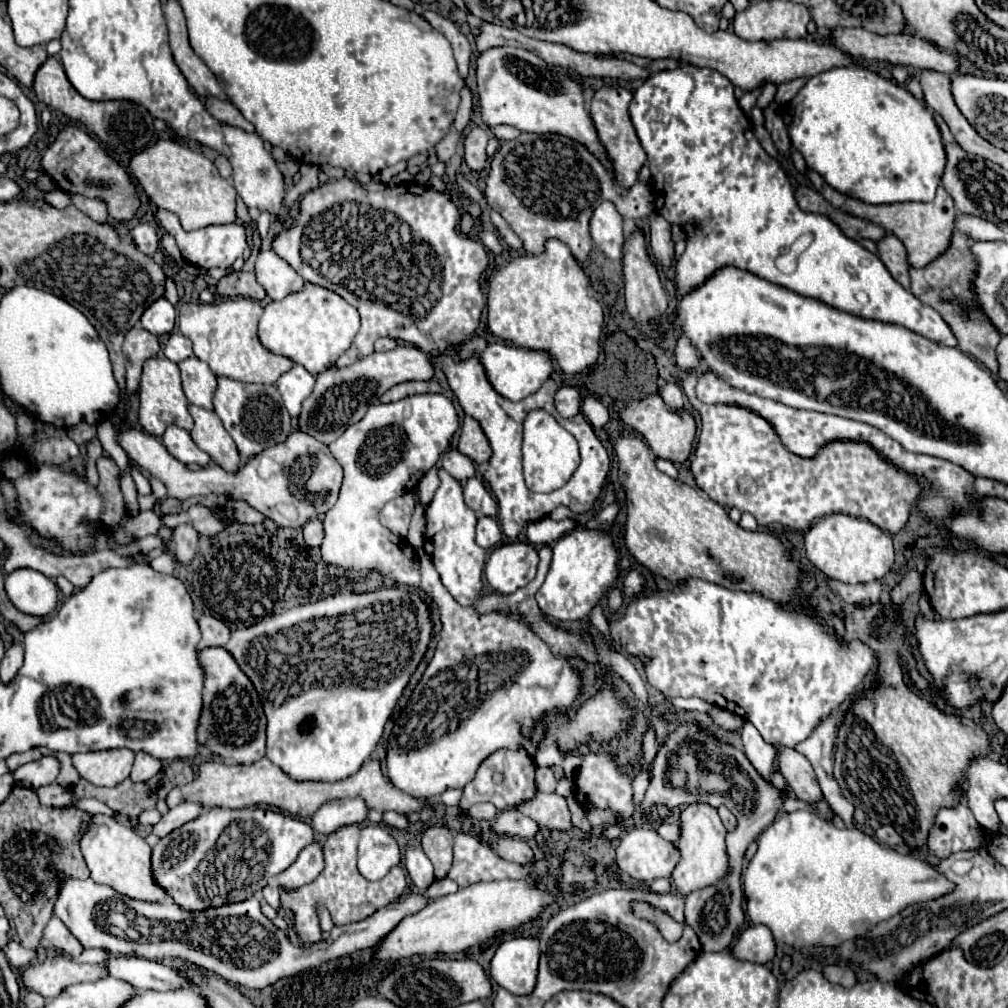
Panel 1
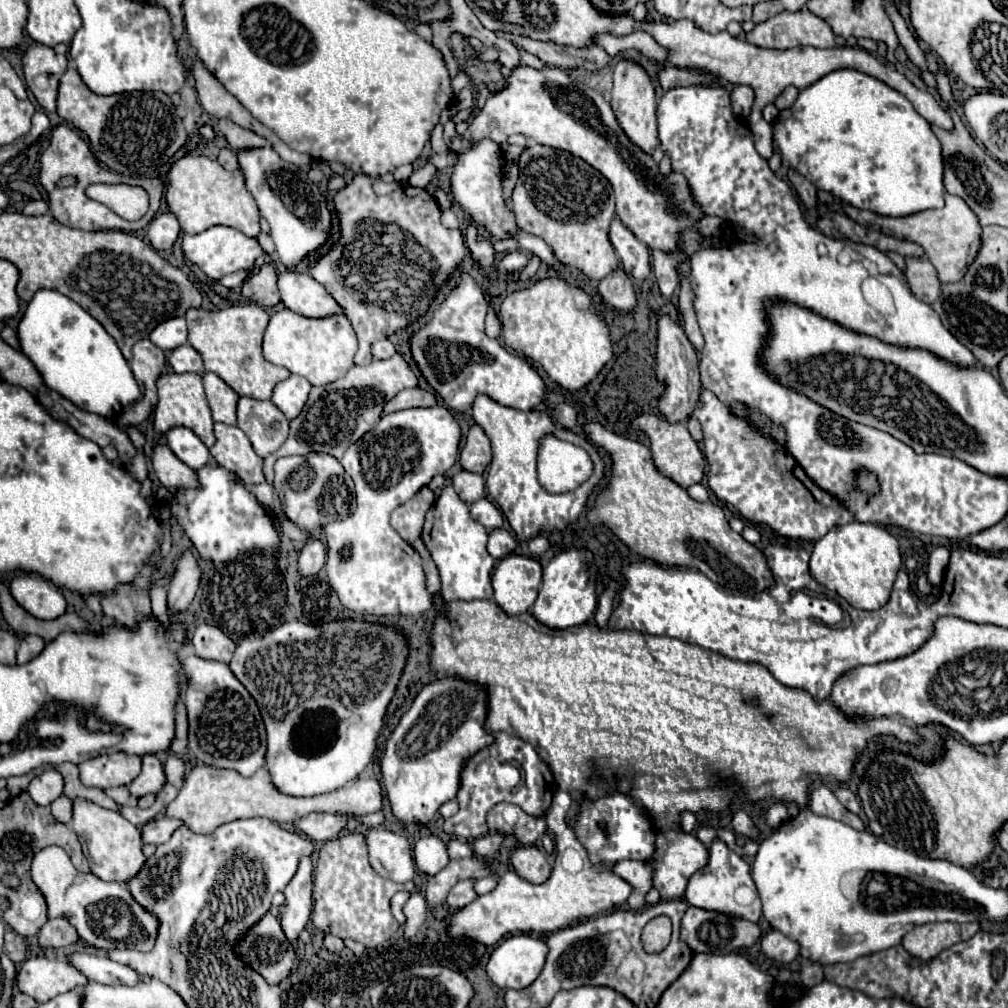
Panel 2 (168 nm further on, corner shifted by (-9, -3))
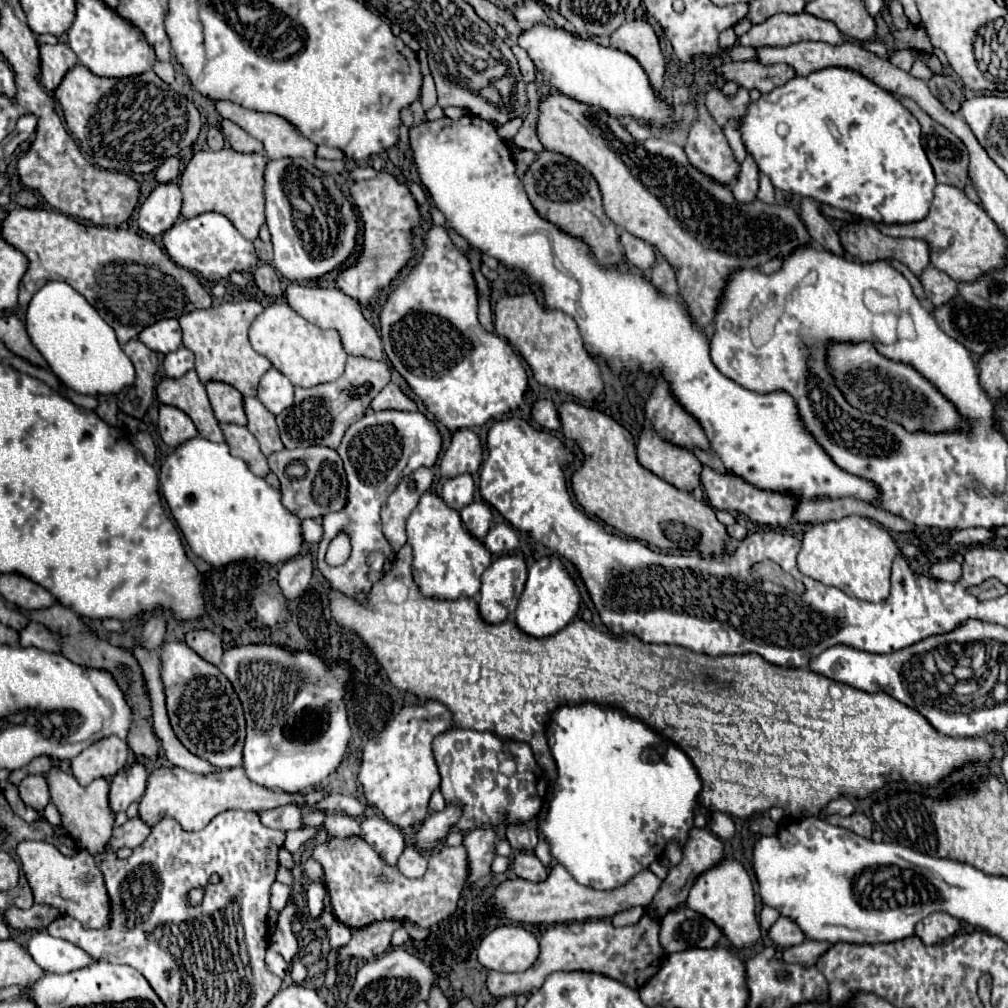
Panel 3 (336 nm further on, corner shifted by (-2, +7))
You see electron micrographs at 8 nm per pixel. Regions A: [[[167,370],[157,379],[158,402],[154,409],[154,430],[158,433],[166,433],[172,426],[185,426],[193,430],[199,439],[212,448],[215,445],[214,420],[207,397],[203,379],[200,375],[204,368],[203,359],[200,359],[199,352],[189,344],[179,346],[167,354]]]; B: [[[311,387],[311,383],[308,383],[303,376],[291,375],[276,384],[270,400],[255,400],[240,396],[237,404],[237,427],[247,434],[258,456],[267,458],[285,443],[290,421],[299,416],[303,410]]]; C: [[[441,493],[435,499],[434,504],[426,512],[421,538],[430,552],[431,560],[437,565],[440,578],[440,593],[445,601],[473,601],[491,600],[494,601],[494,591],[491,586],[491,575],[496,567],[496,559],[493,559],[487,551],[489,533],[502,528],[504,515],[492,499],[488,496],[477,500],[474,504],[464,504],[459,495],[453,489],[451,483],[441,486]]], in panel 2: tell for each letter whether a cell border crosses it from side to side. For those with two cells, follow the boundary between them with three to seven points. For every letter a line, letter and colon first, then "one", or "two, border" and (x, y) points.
A: two, border (168, 369), (178, 373), (190, 371), (199, 373)
B: two, border (270, 398), (270, 401), (290, 420)
C: two, border (469, 505), (468, 512), (470, 517), (477, 521), (488, 533)

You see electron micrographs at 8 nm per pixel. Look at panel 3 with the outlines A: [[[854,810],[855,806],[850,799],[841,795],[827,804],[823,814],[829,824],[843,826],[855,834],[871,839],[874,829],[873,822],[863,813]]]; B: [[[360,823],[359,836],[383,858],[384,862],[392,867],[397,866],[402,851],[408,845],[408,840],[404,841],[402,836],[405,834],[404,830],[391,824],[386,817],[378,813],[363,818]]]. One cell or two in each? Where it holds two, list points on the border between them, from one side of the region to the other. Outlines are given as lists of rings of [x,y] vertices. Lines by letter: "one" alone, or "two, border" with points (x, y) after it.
A: two, border (854, 812), (847, 815), (839, 813), (824, 815)
B: one

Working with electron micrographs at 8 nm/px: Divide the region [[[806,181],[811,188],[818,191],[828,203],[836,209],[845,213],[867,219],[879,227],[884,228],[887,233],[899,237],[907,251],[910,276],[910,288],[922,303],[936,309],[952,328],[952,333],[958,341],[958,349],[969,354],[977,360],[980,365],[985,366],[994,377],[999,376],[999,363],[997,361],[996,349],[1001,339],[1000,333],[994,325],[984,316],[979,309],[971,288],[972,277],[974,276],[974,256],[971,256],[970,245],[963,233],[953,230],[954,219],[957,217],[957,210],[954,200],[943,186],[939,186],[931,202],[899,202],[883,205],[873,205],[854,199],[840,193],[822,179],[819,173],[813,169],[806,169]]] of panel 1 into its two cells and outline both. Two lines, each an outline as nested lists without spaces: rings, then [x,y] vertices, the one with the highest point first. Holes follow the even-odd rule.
[[[806,169],[805,174],[808,185],[818,191],[836,209],[841,209],[841,211],[855,217],[861,217],[861,219],[867,219],[867,221],[884,228],[887,233],[899,237],[900,242],[906,248],[908,263],[912,267],[925,267],[938,255],[944,253],[947,245],[950,244],[951,235],[954,232],[954,219],[957,217],[958,212],[952,196],[946,192],[943,186],[938,187],[934,200],[931,202],[899,202],[873,205],[860,201],[860,199],[854,199],[854,197],[847,196],[830,187],[820,174],[813,171],[813,169]]]
[[[953,232],[950,244],[947,245],[944,253],[938,255],[928,265],[922,268],[909,267],[910,288],[922,303],[930,305],[936,309],[952,328],[952,333],[958,341],[958,349],[965,354],[969,354],[977,360],[980,365],[985,366],[994,377],[999,376],[999,363],[997,361],[996,349],[1001,339],[1000,333],[996,331],[994,325],[984,316],[979,309],[971,288],[972,277],[974,276],[974,256],[971,256],[970,245],[963,233]]]

